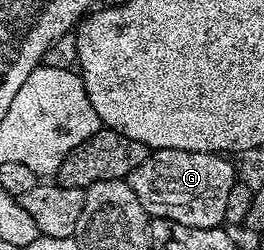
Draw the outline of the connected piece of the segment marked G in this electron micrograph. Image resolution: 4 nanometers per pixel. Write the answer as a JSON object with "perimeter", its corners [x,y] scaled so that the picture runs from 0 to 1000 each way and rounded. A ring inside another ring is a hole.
{"perimeter":[[[587,596],[561,636],[489,700],[500,764],[572,872],[617,868],[712,908],[818,916],[848,888],[848,828],[894,720],[886,660],[867,624],[758,604]]]}

